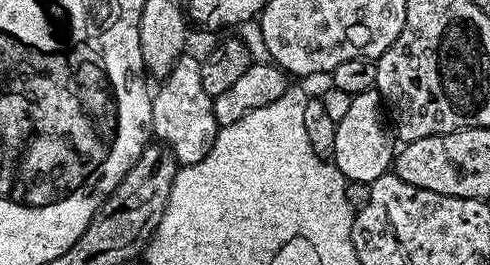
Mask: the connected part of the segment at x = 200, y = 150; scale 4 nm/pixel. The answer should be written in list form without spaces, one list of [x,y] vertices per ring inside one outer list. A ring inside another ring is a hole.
[[[183,54],[161,81],[152,96],[152,132],[168,150],[172,150],[179,165],[195,164],[212,150],[218,137],[219,124],[214,113],[214,97],[204,90],[202,62],[196,55]]]

